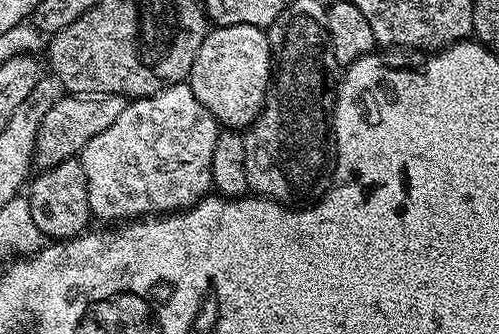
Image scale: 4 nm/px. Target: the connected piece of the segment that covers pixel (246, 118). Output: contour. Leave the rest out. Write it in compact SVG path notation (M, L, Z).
M249 24L215 26L201 44L197 60L193 60L189 85L193 96L205 104L220 127L246 128L263 112L272 73L273 59L266 29Z

